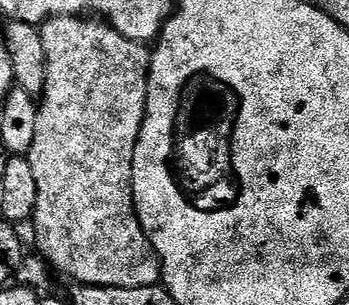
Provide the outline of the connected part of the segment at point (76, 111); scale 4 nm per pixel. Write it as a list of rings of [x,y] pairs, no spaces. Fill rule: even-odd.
[[[92,16],[79,18],[52,18],[40,27],[42,45],[46,48],[46,88],[39,99],[37,123],[35,125],[34,144],[26,157],[30,168],[34,168],[34,180],[38,180],[38,204],[30,223],[36,229],[36,246],[40,254],[60,274],[73,278],[73,283],[81,286],[109,286],[110,288],[146,288],[161,281],[160,258],[150,244],[146,232],[136,214],[136,201],[132,195],[132,169],[134,152],[140,139],[144,117],[148,111],[148,73],[152,67],[149,47],[143,42],[126,40],[122,32],[108,25],[103,20]]]

